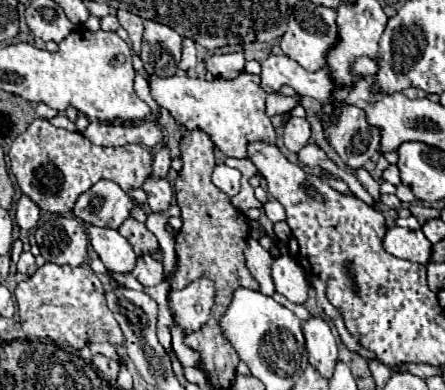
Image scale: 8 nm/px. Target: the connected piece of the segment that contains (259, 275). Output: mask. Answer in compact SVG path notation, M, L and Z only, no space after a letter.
M250 238L248 244L246 244L246 250L244 250L244 256L246 256L248 270L252 272L252 276L260 284L260 292L266 294L266 296L272 296L276 290L274 290L274 282L272 282L272 276L270 276L270 266L272 266L270 252L264 250L258 244L258 240Z

